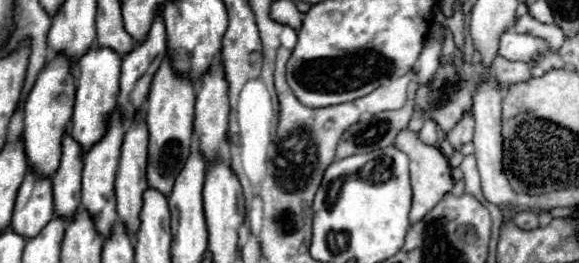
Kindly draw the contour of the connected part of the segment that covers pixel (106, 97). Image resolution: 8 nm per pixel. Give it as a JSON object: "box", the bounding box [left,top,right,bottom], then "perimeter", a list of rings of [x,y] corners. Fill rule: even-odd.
{"box":[70,45,122,151],"perimeter":[[[92,45],[80,59],[78,59],[78,87],[76,87],[76,103],[74,103],[74,115],[70,125],[70,135],[82,145],[84,151],[88,151],[106,129],[108,115],[116,109],[116,93],[118,93],[118,81],[120,81],[120,61],[122,55],[108,47]]]}

